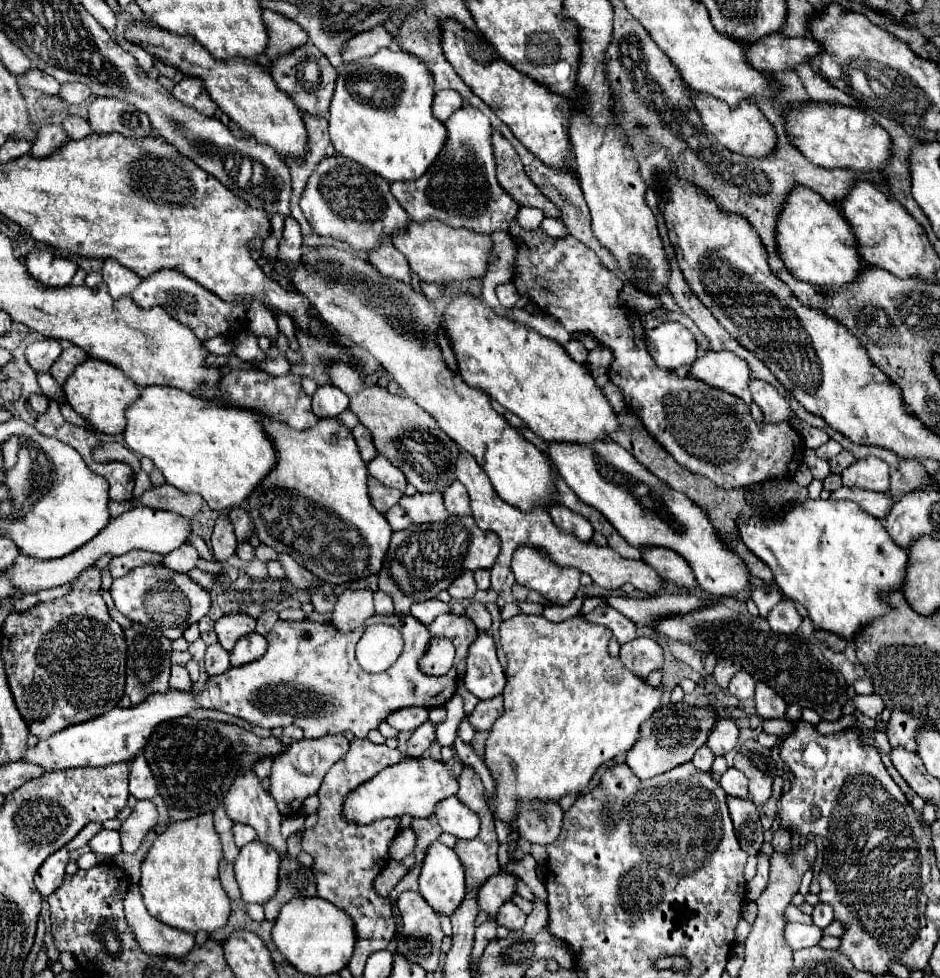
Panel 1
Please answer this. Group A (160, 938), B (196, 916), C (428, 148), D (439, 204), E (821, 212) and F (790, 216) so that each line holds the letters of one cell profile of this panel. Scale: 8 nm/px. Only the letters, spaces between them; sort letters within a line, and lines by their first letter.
A
B
C
D
E F

